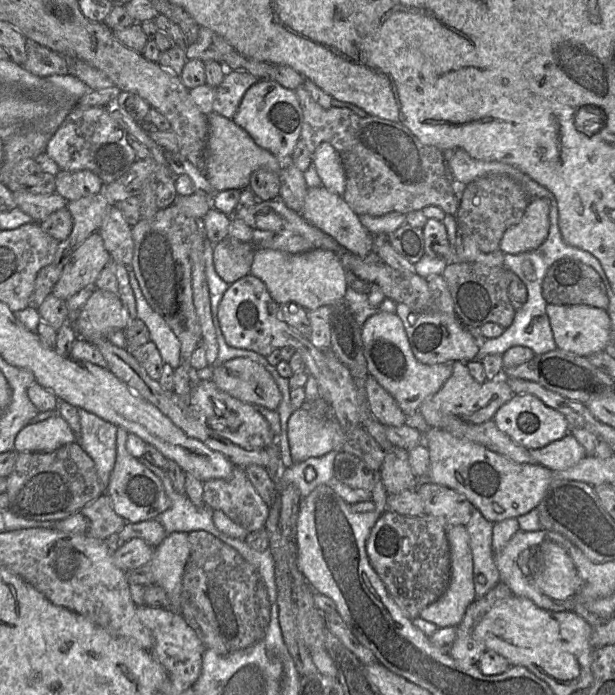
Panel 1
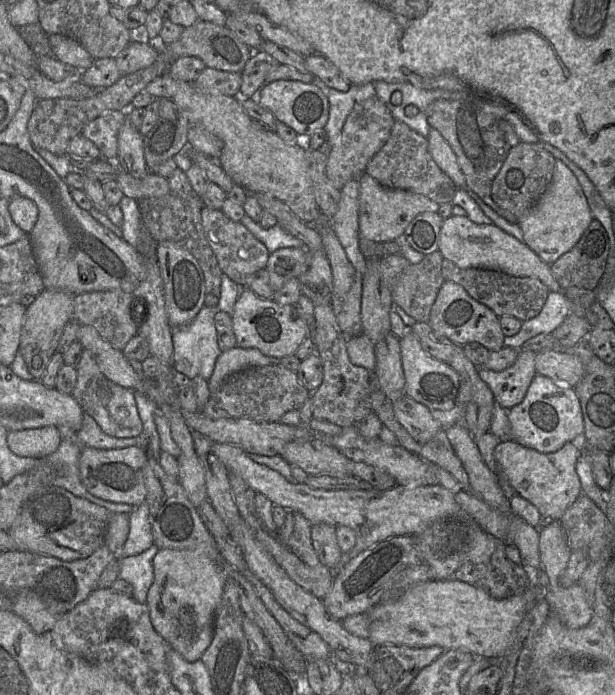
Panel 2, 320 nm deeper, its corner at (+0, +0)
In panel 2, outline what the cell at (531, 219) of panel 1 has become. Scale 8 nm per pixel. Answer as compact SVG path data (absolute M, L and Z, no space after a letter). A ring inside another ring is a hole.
M556 160L552 180L547 189L518 225L523 234L523 243L542 261L551 265L576 245L592 221L587 198L577 178L562 161Z

